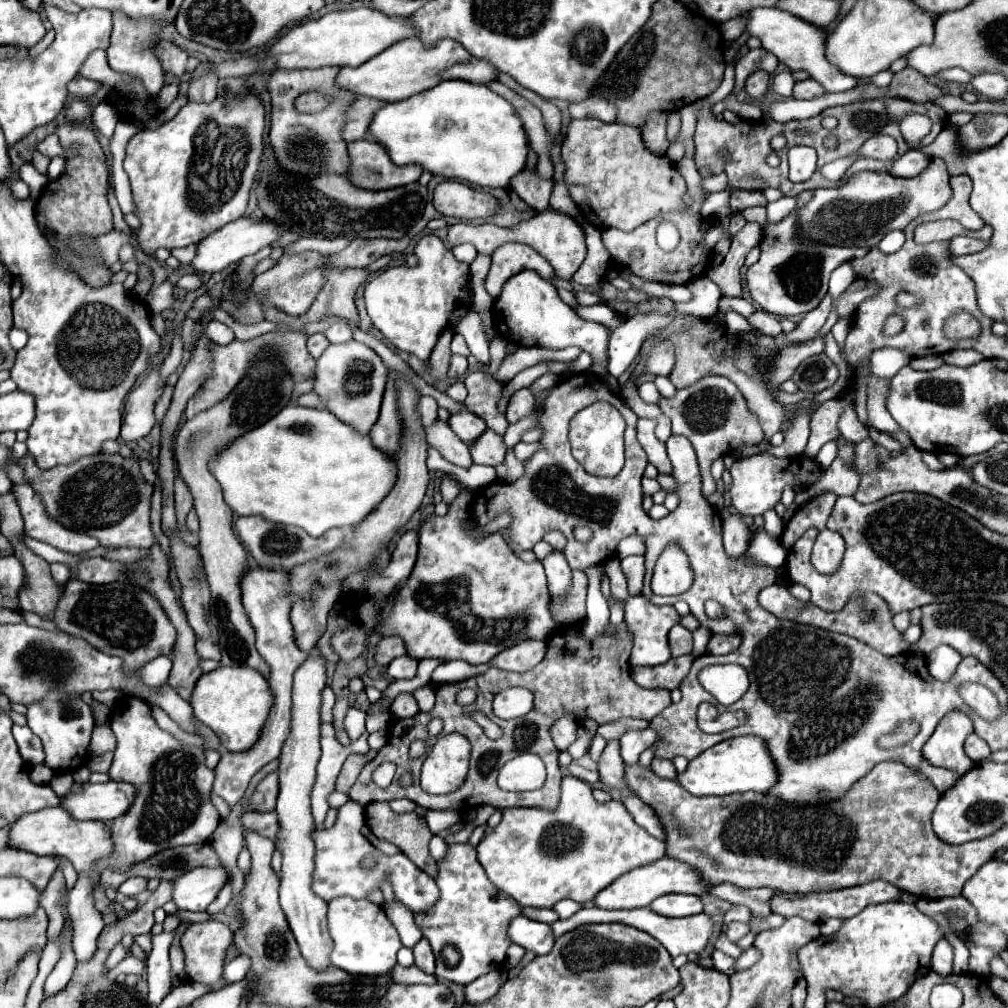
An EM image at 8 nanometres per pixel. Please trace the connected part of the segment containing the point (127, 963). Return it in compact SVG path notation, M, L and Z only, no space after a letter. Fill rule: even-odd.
M128 955L124 957L116 967L108 972L108 980L115 982L116 978L120 974L134 973L134 975L140 975L144 971L144 961L134 957L134 955Z

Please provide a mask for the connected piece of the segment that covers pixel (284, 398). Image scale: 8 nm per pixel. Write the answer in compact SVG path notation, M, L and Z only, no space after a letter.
M264 351L260 357L256 357L246 373L246 377L232 389L232 393L222 399L220 403L212 405L208 411L202 411L200 415L194 415L192 419L186 419L186 423L180 427L176 435L176 449L174 457L178 463L178 473L188 485L188 489L194 495L194 509L200 517L200 545L198 551L204 561L204 571L212 589L212 621L216 621L216 627L220 631L220 645L222 651L230 657L230 661L244 663L256 671L260 671L266 679L270 675L268 663L260 657L260 653L254 647L256 633L254 627L244 611L242 605L242 577L248 571L248 553L242 547L240 539L234 533L232 523L232 511L222 499L222 489L218 481L208 471L208 459L212 453L220 451L224 445L228 445L232 439L240 437L242 433L264 425L268 419L272 419L278 411L288 407L292 401L292 377L286 371L284 363L274 351Z

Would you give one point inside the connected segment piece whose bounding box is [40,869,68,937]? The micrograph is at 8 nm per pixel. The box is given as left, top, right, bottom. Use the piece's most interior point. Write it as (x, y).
(51, 899)

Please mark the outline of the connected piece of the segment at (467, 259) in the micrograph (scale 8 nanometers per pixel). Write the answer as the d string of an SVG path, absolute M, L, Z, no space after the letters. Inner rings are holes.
M464 243L464 245L458 245L458 247L452 247L452 253L458 261L464 261L464 263L472 263L474 257L476 257L476 247L470 245L470 243Z

